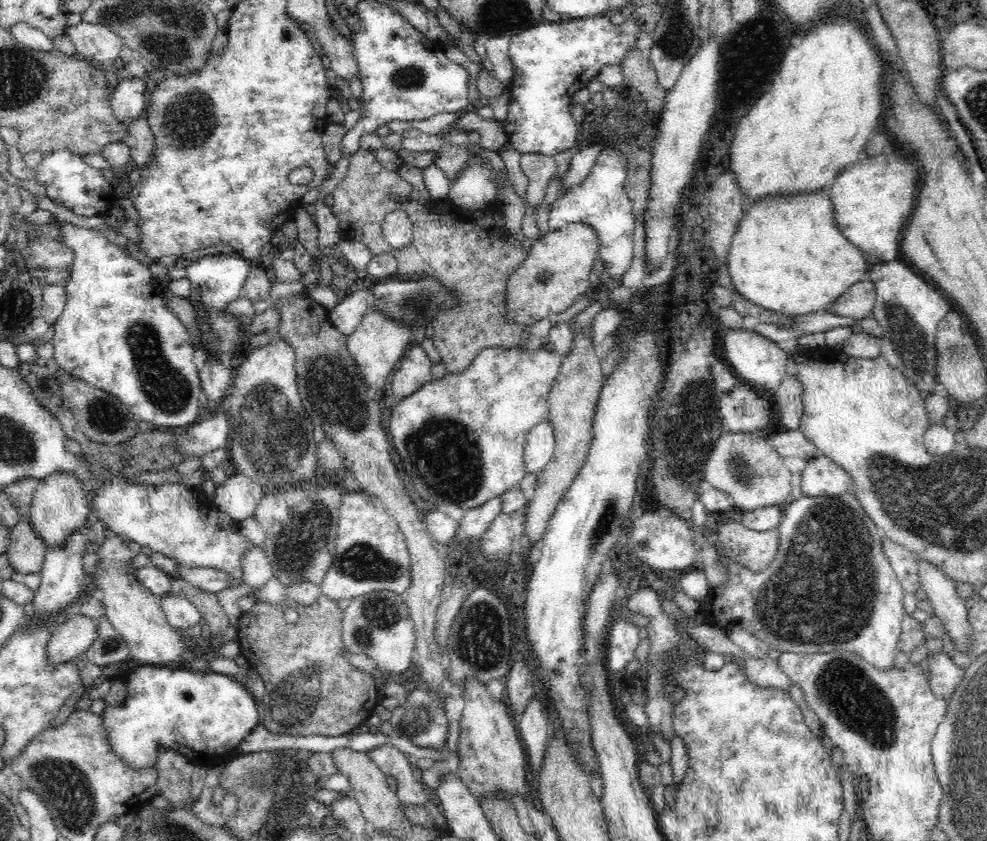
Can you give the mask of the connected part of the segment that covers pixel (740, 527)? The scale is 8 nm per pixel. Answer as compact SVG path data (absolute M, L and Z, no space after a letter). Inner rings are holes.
M726 522L716 537L732 562L750 571L764 571L774 561L779 546L779 530L750 530L742 522Z

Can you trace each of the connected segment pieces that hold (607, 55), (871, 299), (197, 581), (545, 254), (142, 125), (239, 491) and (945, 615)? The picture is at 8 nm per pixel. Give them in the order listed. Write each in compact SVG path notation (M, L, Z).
M594 16L564 19L558 22L543 21L512 36L508 55L514 65L514 77L508 90L510 92L508 114L503 120L508 134L510 148L526 154L538 152L540 155L554 156L572 148L578 136L574 117L571 115L573 94L585 88L602 70L604 64L618 64L637 47L638 36L644 33L638 21L632 16L623 24L612 24L607 16Z
M867 279L849 286L836 302L829 304L827 311L860 320L870 316L874 303L876 303L875 286Z
M175 567L172 572L168 573L175 580L179 580L180 577L184 581L196 586L196 588L206 592L220 592L226 590L232 579L230 579L230 573L226 573L224 570L218 568L198 568L198 567Z
M570 223L557 231L548 231L531 246L530 252L508 277L502 316L509 324L533 325L552 314L560 314L581 296L590 294L590 273L598 260L598 240L588 225Z
M142 116L132 121L127 126L127 133L122 138L122 143L130 148L131 170L139 172L139 168L149 162L154 150L153 132L149 127L148 119Z
M240 472L229 476L220 487L216 487L214 504L232 521L254 518L258 501L258 492L252 480Z
M919 561L921 588L927 594L937 618L942 620L950 641L960 652L966 652L970 638L969 619L964 600L957 593L958 582L930 562Z

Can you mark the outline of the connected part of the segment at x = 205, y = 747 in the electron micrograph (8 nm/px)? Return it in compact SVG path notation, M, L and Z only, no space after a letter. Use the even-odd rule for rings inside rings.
M136 664L123 678L127 687L125 701L122 705L115 706L106 703L102 715L106 719L110 738L114 740L114 749L132 768L152 768L157 762L157 750L160 747L180 752L195 765L213 767L224 758L234 755L238 744L259 725L259 700L230 675L212 673L206 669L194 672L174 666Z

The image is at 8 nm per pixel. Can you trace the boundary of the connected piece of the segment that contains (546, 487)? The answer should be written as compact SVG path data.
M592 325L573 329L573 346L561 359L560 370L552 383L548 395L548 420L553 424L555 434L555 451L550 462L537 474L534 498L523 511L526 518L522 522L524 535L532 540L532 544L540 544L541 538L548 528L549 519L556 512L557 505L564 499L567 489L580 468L584 466L588 456L588 446L592 442L592 424L595 421L596 404L603 389L602 365L595 351Z

